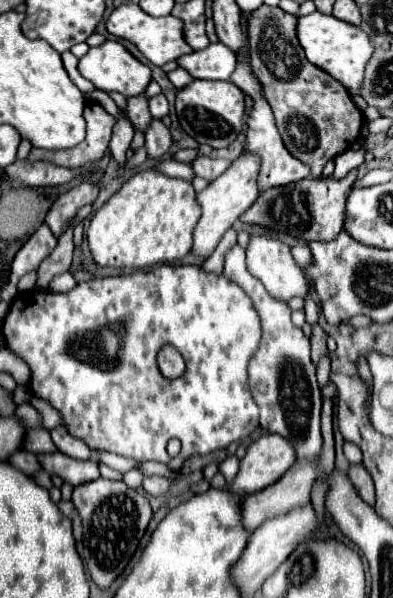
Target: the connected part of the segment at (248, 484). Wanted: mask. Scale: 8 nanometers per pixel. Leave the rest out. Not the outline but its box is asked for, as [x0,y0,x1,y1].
[231,435,295,493]

